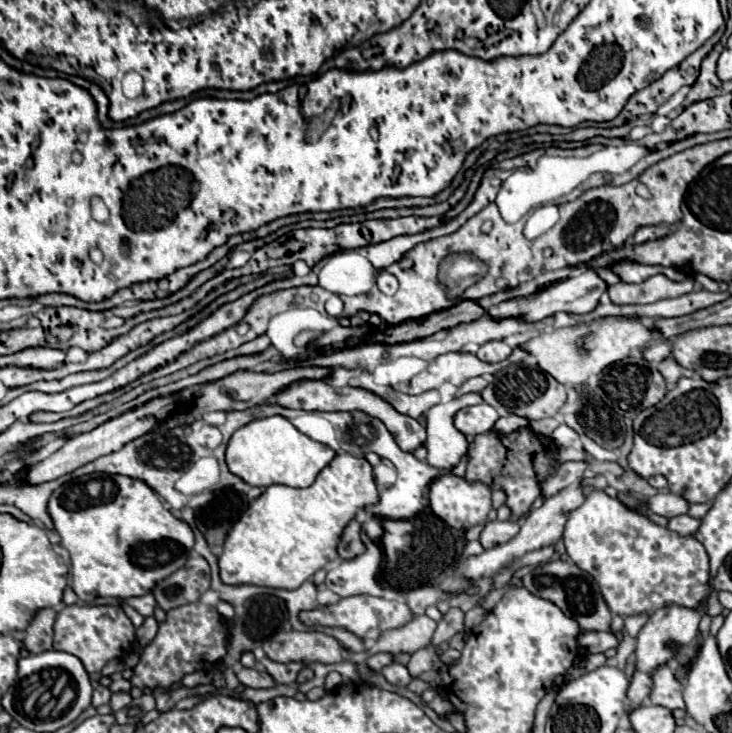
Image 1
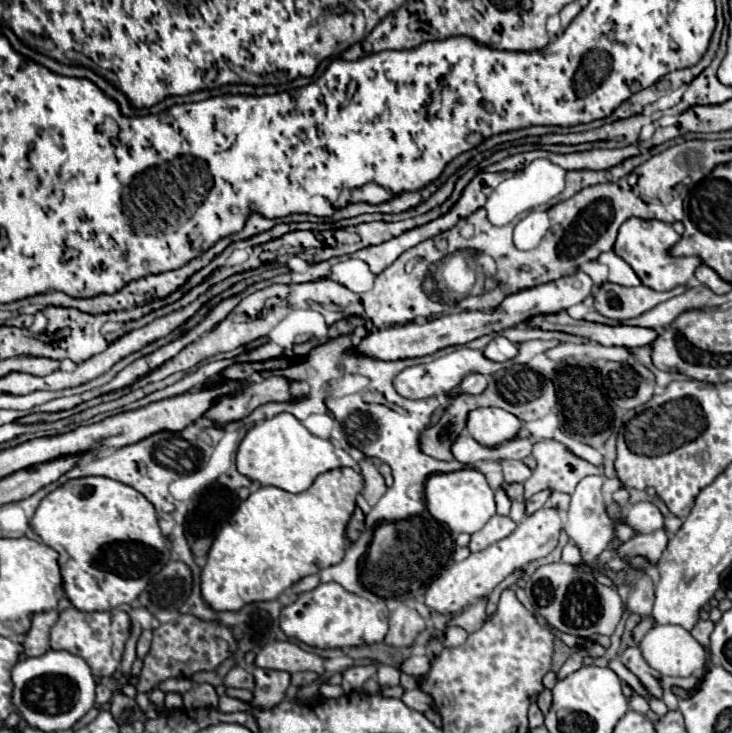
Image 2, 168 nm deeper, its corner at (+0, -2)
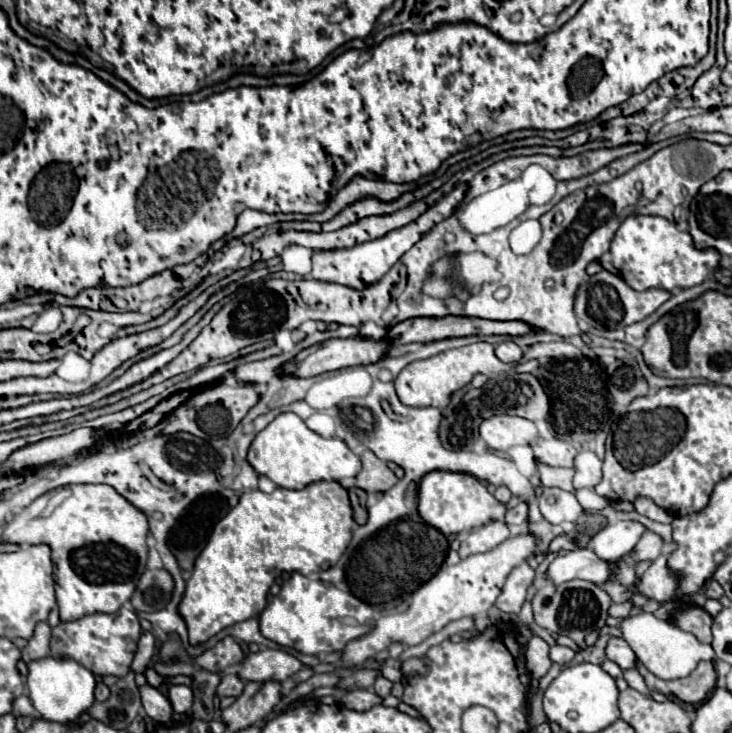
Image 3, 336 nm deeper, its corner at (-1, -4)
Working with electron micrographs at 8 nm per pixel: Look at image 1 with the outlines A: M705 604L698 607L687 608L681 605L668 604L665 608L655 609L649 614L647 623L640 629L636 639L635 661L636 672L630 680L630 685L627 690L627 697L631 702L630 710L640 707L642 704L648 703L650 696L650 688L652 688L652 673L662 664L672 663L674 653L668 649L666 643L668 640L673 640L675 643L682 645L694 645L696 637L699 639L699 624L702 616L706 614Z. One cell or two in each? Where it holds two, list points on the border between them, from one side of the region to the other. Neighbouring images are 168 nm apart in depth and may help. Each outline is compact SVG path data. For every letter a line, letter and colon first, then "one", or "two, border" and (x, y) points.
A: one

